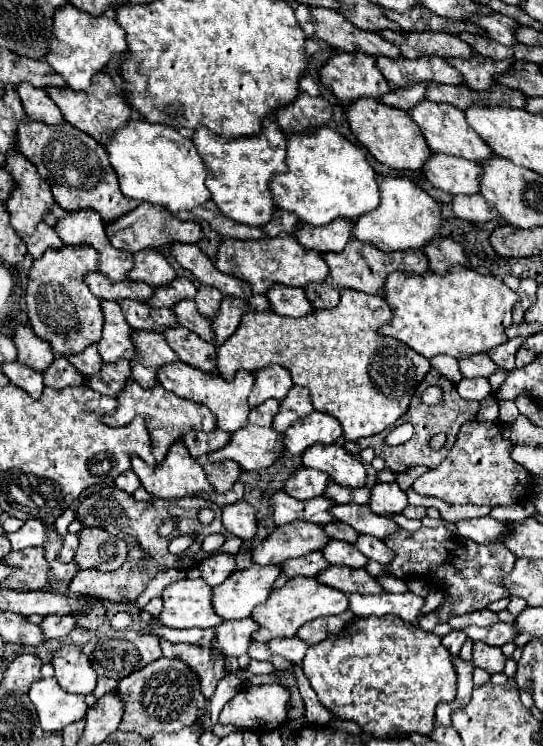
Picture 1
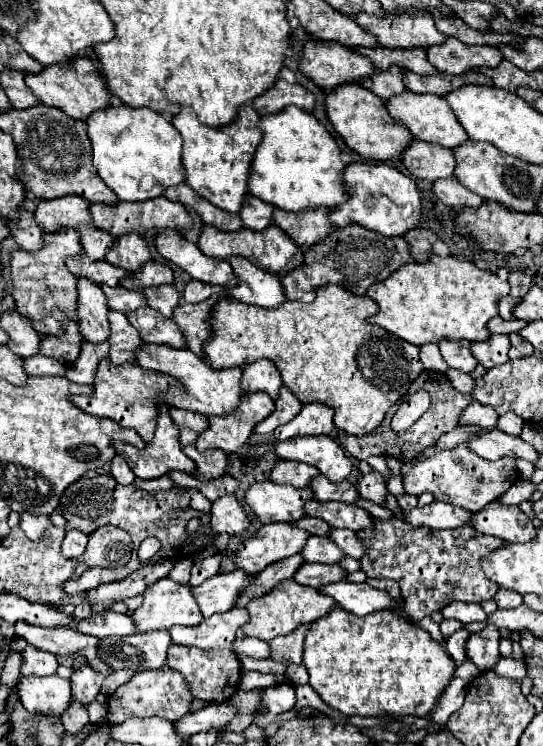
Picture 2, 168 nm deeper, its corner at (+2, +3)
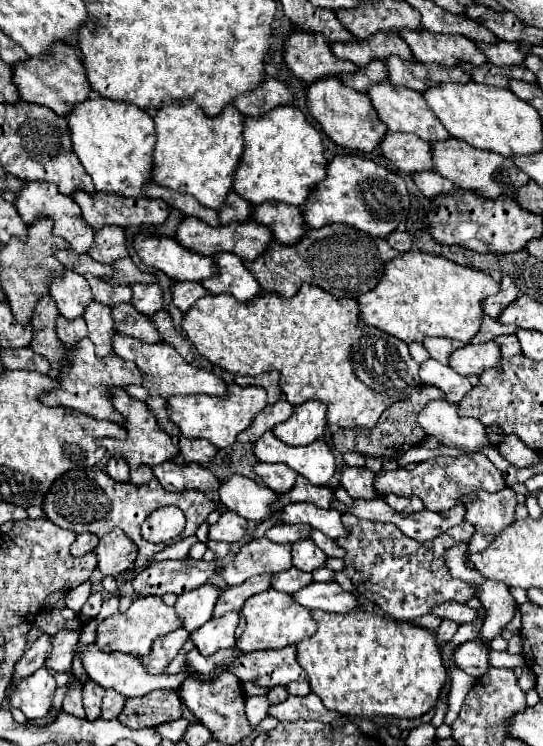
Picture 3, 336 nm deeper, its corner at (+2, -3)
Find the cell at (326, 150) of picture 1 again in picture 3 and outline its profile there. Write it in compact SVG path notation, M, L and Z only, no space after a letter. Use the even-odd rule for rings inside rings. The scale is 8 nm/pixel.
M279 105L261 117L245 117L243 155L235 169L233 191L251 205L265 201L289 203L301 207L313 185L325 177L327 159L321 133L291 105Z

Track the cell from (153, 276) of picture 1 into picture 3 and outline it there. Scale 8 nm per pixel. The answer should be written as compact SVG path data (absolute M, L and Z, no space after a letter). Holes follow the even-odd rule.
M115 225L97 229L93 247L89 249L89 255L95 261L101 261L101 263L113 263L113 261L117 261L121 257L127 257L123 229L115 227Z

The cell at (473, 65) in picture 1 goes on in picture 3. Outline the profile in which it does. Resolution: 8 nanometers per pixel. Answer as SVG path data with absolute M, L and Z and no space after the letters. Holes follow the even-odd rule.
M403 29L399 33L401 39L413 51L413 57L423 63L441 63L441 65L457 65L457 63L471 63L471 65L485 65L487 57L475 47L473 41L459 35L439 35L431 33L429 29Z

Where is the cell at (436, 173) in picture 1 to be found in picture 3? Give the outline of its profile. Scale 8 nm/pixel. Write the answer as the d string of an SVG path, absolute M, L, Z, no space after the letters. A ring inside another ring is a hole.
M387 131L379 143L379 149L385 159L389 159L397 169L405 173L433 169L431 147L421 137Z

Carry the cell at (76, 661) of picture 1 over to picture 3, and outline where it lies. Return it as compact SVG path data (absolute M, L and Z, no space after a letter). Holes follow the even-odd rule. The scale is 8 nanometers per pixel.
M87 681L83 685L83 707L85 707L89 721L95 721L101 717L103 693L105 693L105 689L101 685L97 685L95 681Z

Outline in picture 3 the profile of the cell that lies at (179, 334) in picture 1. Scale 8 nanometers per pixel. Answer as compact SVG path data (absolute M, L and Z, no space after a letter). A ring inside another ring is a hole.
M131 303L115 305L111 309L111 317L115 321L115 329L125 335L137 337L145 343L159 343L161 341L161 335L157 333L157 329L149 321L149 317L139 313Z

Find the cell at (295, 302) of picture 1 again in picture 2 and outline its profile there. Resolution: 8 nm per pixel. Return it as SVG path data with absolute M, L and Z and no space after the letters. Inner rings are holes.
M229 259L229 263L235 269L235 275L239 275L239 285L225 291L241 303L273 309L287 301L283 295L283 283L275 273L263 271L247 259Z

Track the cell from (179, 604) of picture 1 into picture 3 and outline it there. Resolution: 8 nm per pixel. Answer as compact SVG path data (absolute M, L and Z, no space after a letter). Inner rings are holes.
M137 597L125 613L115 611L111 617L107 617L99 623L95 645L99 649L105 649L105 653L121 651L121 653L131 653L131 655L143 657L143 655L149 653L149 649L151 649L151 645L157 637L171 633L179 627L181 627L181 621L175 615L175 609L167 607L161 601L161 597Z

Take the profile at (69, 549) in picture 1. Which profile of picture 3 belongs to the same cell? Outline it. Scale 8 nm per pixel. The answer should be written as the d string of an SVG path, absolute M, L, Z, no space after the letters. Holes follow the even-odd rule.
M93 533L77 535L75 543L71 545L71 555L75 555L75 557L83 557L85 553L93 551L93 549L97 547L97 543L99 543L99 537L97 537L97 535L93 535Z

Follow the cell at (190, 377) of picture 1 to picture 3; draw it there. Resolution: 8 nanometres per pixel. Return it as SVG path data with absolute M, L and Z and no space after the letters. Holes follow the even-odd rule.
M119 331L113 333L113 351L123 357L133 361L139 371L143 373L143 383L141 385L127 385L125 391L135 397L145 401L149 395L159 395L159 397L171 397L171 395L215 395L215 397L223 397L227 395L227 383L213 371L207 369L199 369L187 361L183 361L183 357L179 357L179 353L175 353L175 349L171 349L171 345L165 343L143 343L139 339L133 339L129 335L123 335Z

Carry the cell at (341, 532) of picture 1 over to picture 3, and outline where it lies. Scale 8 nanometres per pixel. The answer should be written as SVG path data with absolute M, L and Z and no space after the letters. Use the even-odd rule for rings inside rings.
M303 523L275 525L265 533L265 537L269 541L273 541L273 543L295 543L299 539L307 539L309 531L311 531L311 525L303 525Z

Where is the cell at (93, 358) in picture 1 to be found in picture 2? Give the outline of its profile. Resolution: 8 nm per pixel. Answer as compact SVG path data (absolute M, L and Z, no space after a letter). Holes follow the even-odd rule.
M71 319L63 323L65 335L63 337L43 337L41 341L41 355L53 357L57 361L63 361L65 365L75 363L75 359L81 353L83 345L83 335L79 335L79 325Z

